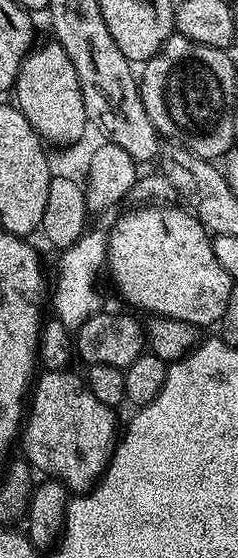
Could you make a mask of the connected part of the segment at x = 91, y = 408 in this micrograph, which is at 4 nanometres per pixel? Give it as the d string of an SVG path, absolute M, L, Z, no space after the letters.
M43 370L38 373L37 379L34 381L33 389L29 394L29 411L25 416L25 423L21 428L21 444L23 440L22 455L31 465L36 473L42 474L44 477L52 480L60 480L69 490L86 490L107 471L107 463L111 461L111 453L115 450L117 443L117 428L115 432L115 415L116 409L105 406L101 402L97 402L97 398L93 398L93 394L89 390L86 379L82 375L79 376L75 370Z

